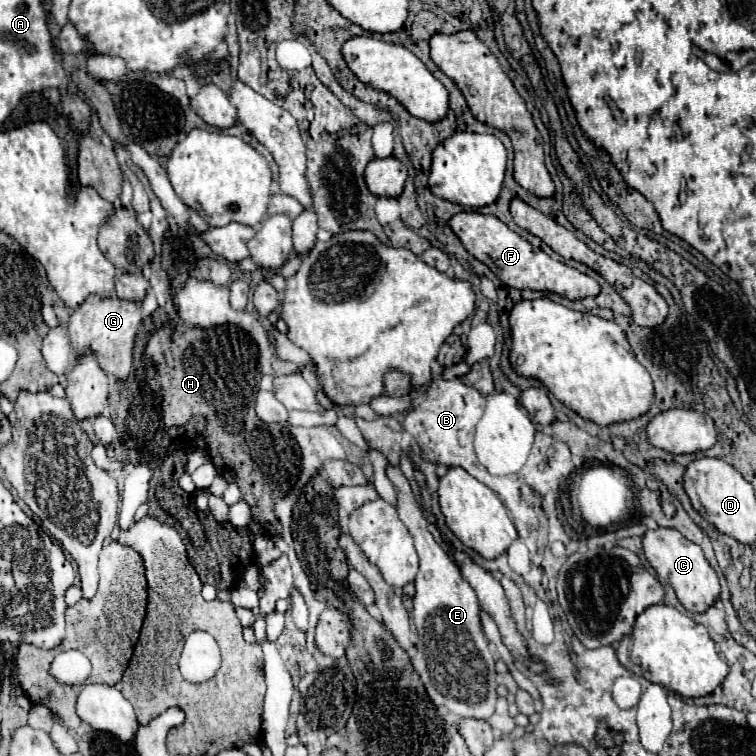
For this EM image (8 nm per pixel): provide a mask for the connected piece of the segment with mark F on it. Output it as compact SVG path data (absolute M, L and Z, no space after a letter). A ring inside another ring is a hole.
M460 212L452 218L450 226L454 234L462 240L464 248L480 262L484 262L506 286L520 288L520 290L522 288L548 290L568 300L582 300L582 298L600 294L600 284L594 278L578 272L576 268L566 266L564 262L550 258L540 248L534 248L522 236L512 232L504 222L500 222L496 216L484 216L478 212Z

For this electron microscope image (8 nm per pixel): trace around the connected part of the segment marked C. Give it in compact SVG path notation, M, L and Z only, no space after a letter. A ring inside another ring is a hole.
M674 528L648 530L644 536L644 554L650 566L656 570L658 578L668 580L668 584L674 588L678 600L688 612L706 612L720 598L718 574L712 570L712 566L704 558L702 548L686 540L678 530Z

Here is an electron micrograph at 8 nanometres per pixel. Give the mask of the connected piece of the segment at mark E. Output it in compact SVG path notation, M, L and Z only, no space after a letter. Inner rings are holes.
M388 462L386 476L390 478L398 494L398 516L410 530L416 552L420 556L420 572L414 580L416 596L412 614L418 640L414 644L414 652L410 658L412 666L420 674L420 680L424 682L424 688L436 706L444 706L460 718L486 720L494 714L498 694L494 656L488 648L488 638L482 632L478 596L472 590L472 586L462 578L460 570L454 566L454 562L448 558L442 546L430 534L428 520L416 504L410 482L402 474L402 470Z

